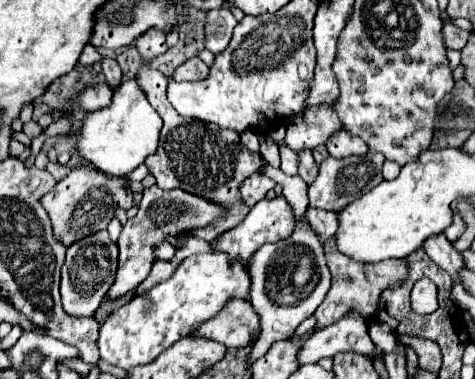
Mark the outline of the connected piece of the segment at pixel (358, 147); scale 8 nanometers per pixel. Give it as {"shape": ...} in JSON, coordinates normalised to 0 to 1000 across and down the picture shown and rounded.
{"shape":[[[712,346],[707,356],[699,356],[686,377],[686,393],[695,409],[703,414],[733,414],[733,409],[754,409],[766,414],[775,404],[775,388],[766,383],[766,372],[758,361],[737,356],[733,346]]]}

